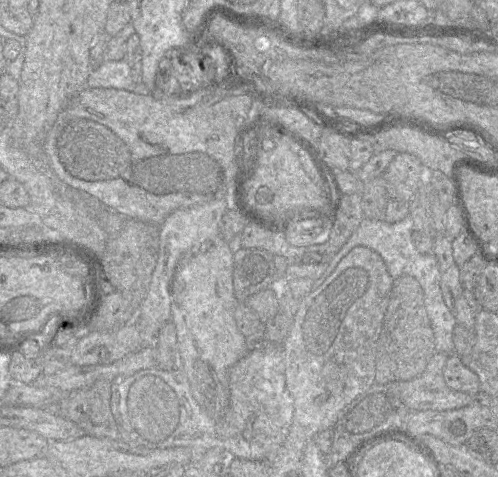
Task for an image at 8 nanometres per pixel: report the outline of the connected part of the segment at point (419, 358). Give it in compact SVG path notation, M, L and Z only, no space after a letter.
M410 275L393 280L381 333L375 365L375 383L385 385L393 381L408 381L420 375L436 353L435 338L424 303L419 282Z

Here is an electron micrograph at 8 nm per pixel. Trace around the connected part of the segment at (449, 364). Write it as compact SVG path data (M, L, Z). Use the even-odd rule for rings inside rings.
M457 354L449 355L443 369L443 377L447 386L453 390L475 397L482 396L478 376L463 365Z

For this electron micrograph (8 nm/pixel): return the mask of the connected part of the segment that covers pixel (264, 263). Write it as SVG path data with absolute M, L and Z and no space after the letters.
M237 248L233 253L233 288L238 302L270 286L277 286L274 255L257 248Z

